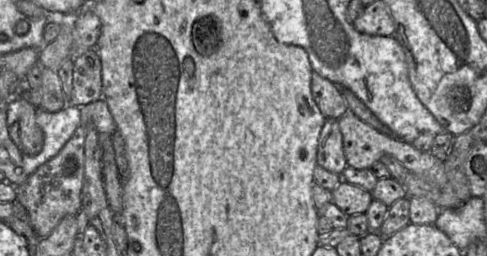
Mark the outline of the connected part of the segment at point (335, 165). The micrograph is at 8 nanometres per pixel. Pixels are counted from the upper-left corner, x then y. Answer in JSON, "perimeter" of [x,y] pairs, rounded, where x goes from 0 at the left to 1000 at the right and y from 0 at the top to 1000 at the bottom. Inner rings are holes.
{"perimeter":[[[669,461],[653,547],[649,621],[653,648],[696,684],[713,648],[692,465]]]}

